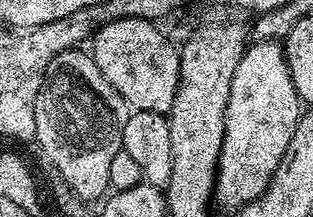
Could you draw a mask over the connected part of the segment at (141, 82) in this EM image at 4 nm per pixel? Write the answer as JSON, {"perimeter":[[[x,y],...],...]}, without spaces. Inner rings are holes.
{"perimeter":[[[143,19],[113,20],[93,32],[91,54],[101,75],[111,81],[111,89],[123,97],[133,111],[165,115],[175,101],[181,76],[181,53],[156,22]]]}

